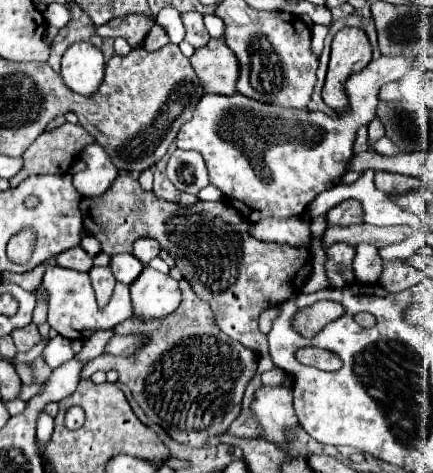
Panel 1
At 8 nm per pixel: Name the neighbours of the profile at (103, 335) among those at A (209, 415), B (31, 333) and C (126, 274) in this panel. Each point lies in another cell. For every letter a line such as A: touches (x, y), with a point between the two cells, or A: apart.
A: touches (95, 357)
B: apart
C: apart

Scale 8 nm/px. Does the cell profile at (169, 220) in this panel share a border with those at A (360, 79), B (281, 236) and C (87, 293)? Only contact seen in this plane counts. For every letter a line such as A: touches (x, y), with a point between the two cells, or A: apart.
A: touches (236, 210)
B: touches (273, 242)
C: apart

